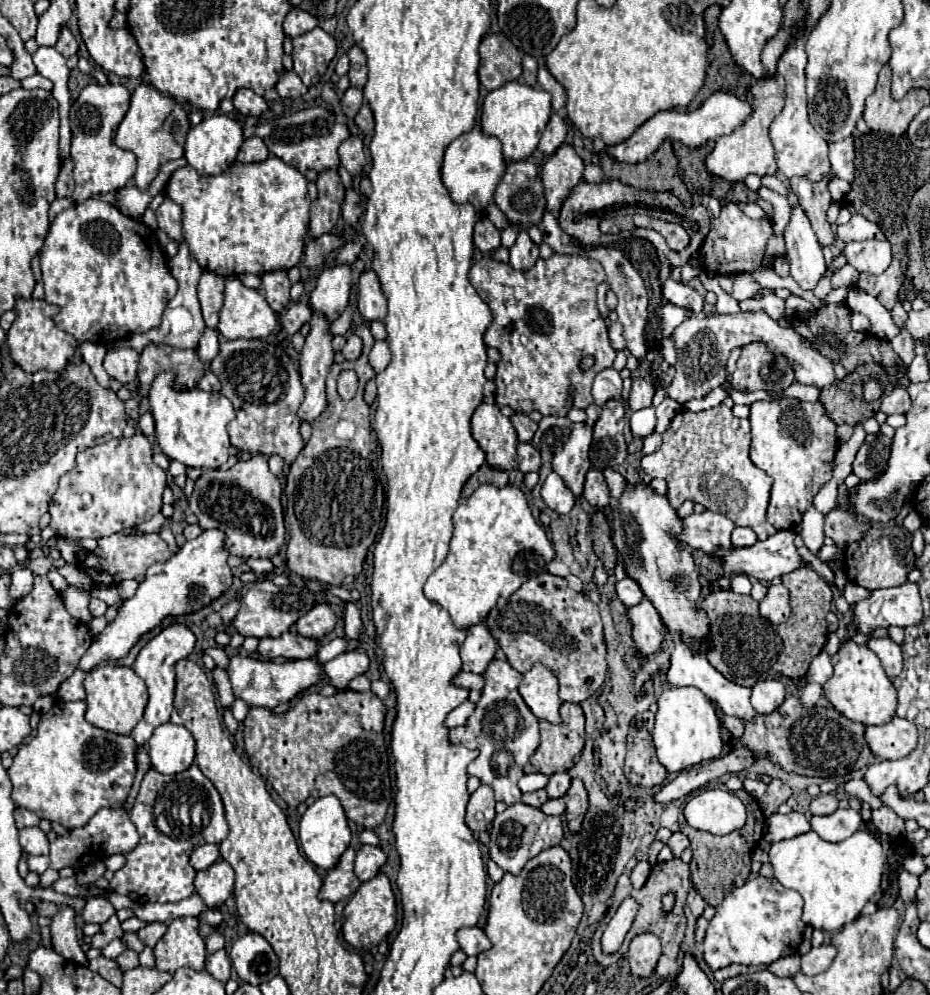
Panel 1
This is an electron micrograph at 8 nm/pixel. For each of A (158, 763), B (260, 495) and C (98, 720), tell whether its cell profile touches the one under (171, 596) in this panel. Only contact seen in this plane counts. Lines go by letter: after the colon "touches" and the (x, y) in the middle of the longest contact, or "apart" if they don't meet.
A: apart
B: touches (222, 532)
C: touches (98, 665)

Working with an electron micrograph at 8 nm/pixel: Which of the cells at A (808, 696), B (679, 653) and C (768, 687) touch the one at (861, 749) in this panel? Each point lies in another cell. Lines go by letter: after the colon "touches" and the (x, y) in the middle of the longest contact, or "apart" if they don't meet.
A: touches (802, 703)
B: touches (751, 718)
C: touches (774, 709)

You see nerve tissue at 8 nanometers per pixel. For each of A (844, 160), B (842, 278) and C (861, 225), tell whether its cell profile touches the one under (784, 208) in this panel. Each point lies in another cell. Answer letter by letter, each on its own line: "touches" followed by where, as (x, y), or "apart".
A: apart
B: apart
C: apart

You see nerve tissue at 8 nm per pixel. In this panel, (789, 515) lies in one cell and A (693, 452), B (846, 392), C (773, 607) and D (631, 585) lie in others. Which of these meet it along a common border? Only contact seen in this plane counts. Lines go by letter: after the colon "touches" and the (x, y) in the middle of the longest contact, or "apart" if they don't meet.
A: touches (764, 472)
B: touches (826, 413)
C: apart
D: apart

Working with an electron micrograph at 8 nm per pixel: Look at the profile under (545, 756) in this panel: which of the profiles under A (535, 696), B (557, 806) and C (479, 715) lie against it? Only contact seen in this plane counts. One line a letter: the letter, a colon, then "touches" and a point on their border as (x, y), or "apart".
A: touches (559, 715)
B: apart
C: touches (538, 743)

